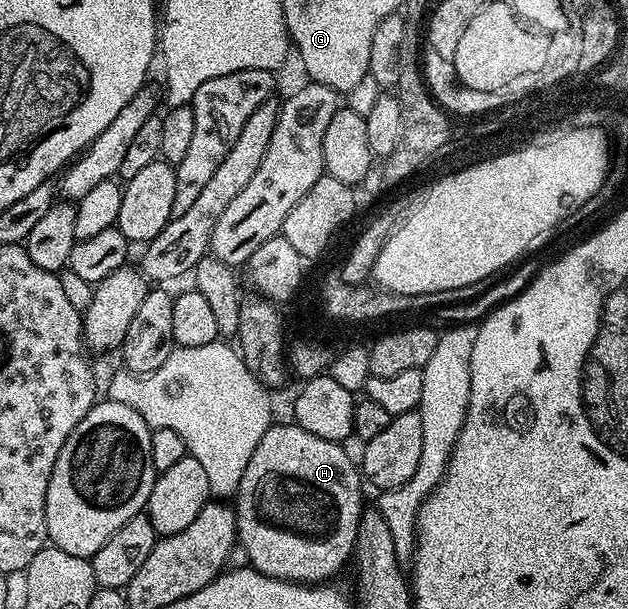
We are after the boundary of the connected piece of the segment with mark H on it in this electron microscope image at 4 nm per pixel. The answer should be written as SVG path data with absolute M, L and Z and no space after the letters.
M295 423L269 425L258 447L254 447L254 455L250 455L246 471L242 471L242 483L234 498L238 545L251 568L279 581L319 585L331 582L335 578L332 576L347 561L349 564L353 560L356 532L362 516L362 473L344 448L341 442L318 439L318 435L310 435L310 431Z

